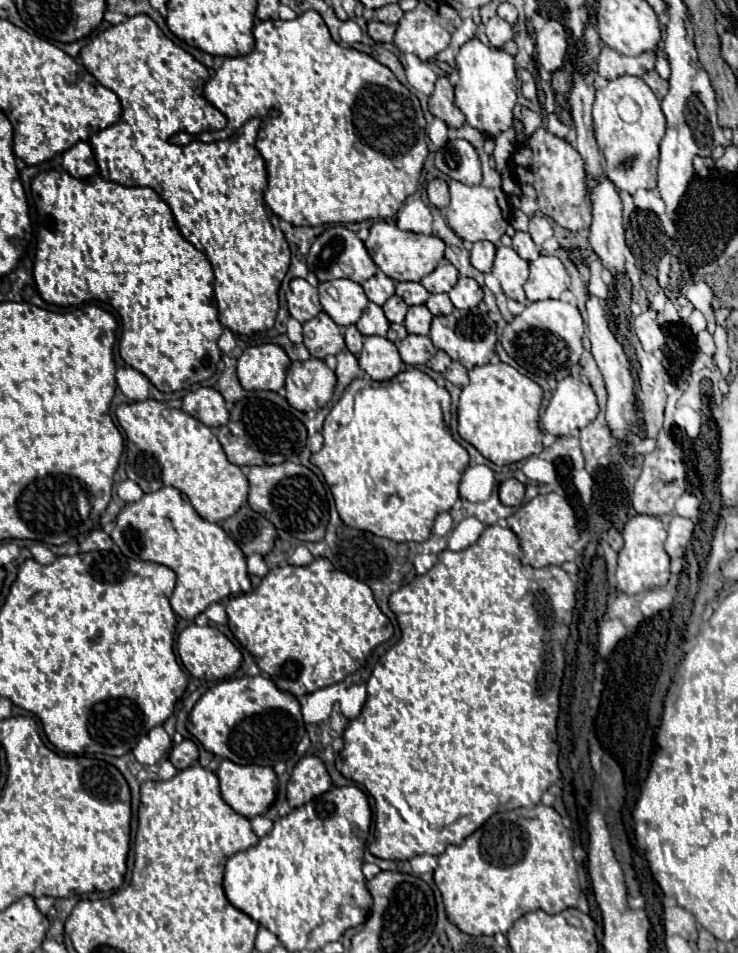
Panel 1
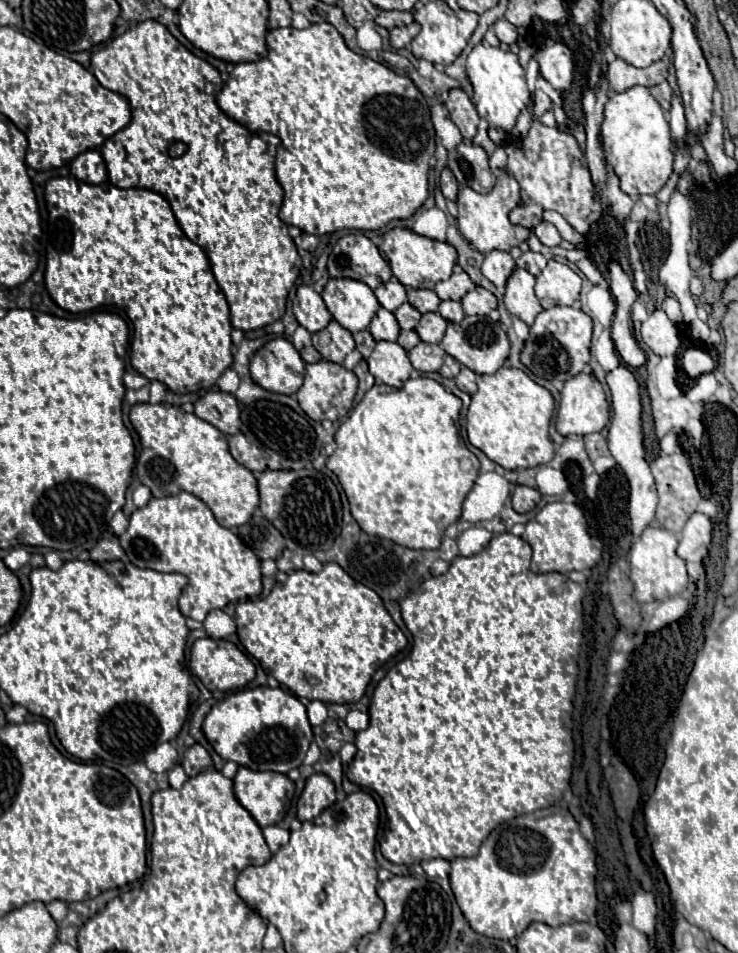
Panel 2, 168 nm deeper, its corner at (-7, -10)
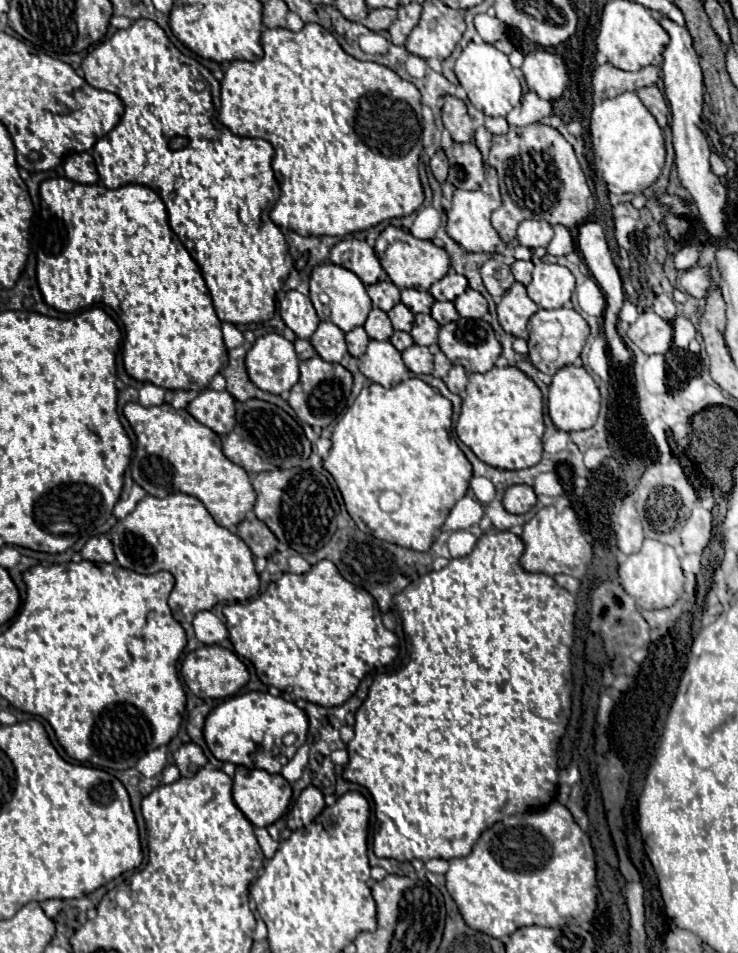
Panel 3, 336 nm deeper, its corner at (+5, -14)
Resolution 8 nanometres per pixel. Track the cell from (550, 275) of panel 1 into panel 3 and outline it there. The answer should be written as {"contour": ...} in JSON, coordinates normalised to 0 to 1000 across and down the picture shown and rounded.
{"contour":[[[729,273],[721,283],[715,311],[732,323],[762,323],[767,317],[772,317],[778,300],[780,294],[767,279]]]}

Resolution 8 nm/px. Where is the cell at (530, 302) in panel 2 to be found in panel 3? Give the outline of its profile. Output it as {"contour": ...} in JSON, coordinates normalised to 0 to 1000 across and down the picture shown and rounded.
{"contour":[[[696,296],[691,304],[680,311],[675,319],[675,336],[683,348],[715,357],[715,336],[726,327],[726,319],[713,308],[713,302],[705,296]]]}

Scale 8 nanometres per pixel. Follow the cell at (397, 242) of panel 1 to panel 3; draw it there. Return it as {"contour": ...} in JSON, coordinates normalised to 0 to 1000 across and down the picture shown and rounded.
{"contour":[[[526,237],[509,252],[509,269],[515,271],[518,281],[526,285],[528,294],[539,302],[564,302],[564,304],[583,304],[583,300],[602,292],[610,281],[610,271],[602,260],[593,260],[583,252],[561,250],[556,243],[547,243],[545,239]]]}

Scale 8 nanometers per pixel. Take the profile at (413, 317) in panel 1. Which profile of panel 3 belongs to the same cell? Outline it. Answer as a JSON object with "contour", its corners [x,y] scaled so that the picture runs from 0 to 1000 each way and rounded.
{"contour":[[[564,329],[564,338],[558,344],[558,355],[569,363],[585,363],[593,359],[596,340],[583,329]]]}

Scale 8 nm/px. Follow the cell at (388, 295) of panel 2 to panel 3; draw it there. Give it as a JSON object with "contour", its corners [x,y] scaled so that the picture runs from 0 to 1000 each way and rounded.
{"contour":[[[528,294],[499,300],[499,311],[504,313],[504,319],[520,327],[526,327],[531,321],[542,317],[542,304]]]}

